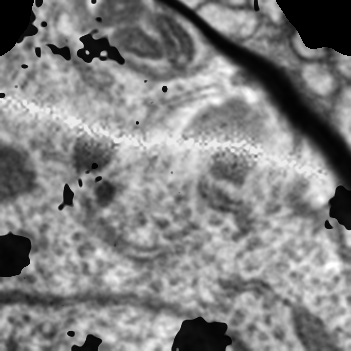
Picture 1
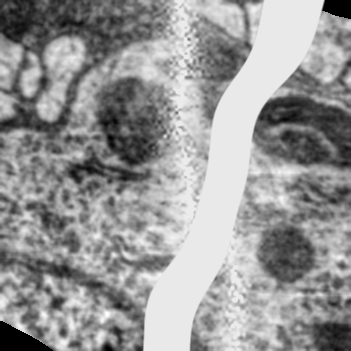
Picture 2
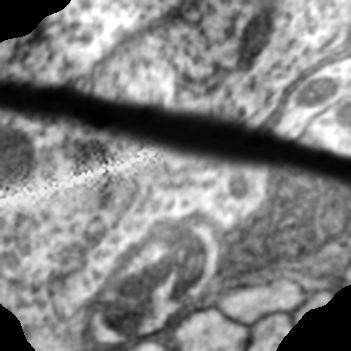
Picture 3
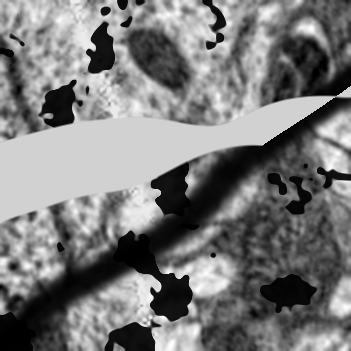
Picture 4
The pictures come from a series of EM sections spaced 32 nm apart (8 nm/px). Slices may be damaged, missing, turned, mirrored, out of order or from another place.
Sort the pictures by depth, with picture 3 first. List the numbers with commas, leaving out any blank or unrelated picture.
3, 1, 4, 2

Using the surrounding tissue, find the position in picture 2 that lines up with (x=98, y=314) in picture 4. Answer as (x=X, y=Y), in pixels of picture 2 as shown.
(x=20, y=174)

